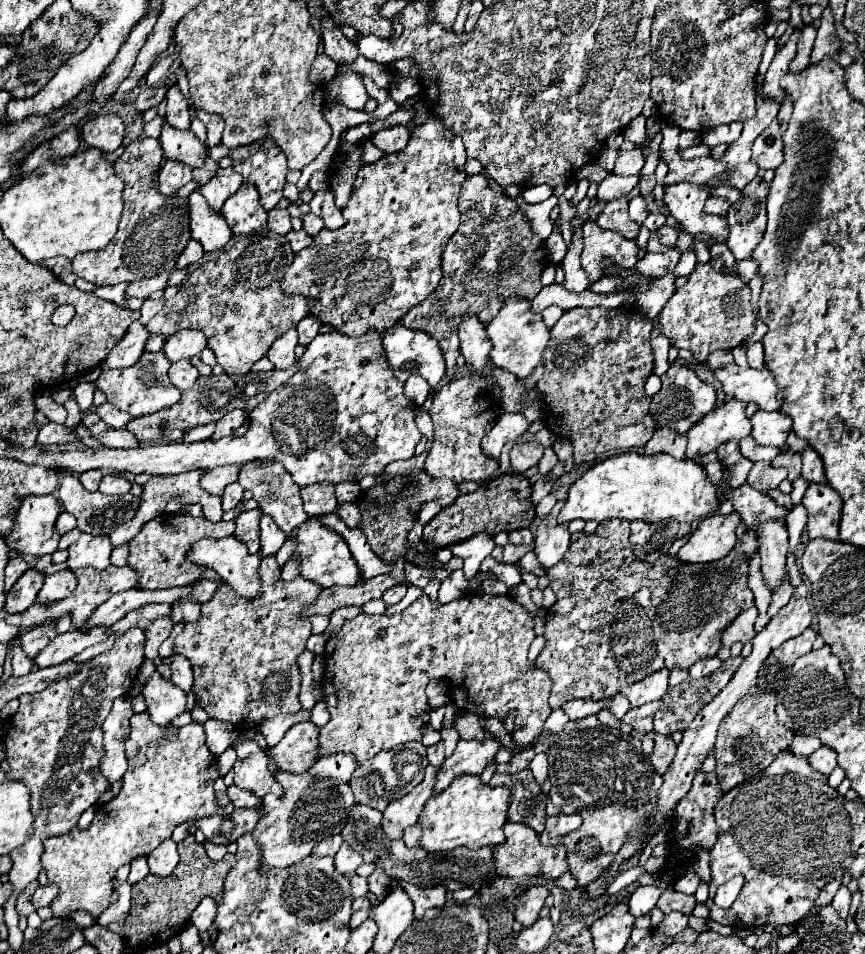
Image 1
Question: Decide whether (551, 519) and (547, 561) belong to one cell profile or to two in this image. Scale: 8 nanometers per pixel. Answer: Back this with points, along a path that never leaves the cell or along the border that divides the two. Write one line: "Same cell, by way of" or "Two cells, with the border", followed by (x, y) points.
Same cell, by way of (549, 554)

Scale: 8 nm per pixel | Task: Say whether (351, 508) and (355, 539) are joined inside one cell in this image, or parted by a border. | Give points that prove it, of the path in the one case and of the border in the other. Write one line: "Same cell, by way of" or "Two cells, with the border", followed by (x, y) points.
Two cells, with the border (334, 513), (339, 519), (341, 519), (342, 522), (345, 522), (350, 528), (358, 528)

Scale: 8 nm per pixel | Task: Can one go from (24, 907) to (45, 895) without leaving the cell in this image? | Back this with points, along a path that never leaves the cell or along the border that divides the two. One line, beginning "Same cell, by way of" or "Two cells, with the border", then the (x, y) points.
Two cells, with the border (36, 910), (34, 908), (34, 905), (32, 904), (32, 896), (35, 894), (35, 891), (40, 886)

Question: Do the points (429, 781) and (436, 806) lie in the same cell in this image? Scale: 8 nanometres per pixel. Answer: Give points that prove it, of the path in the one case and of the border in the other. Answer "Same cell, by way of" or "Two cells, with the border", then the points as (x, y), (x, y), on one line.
Two cells, with the border (402, 839), (405, 829), (417, 823), (425, 803), (434, 794)

